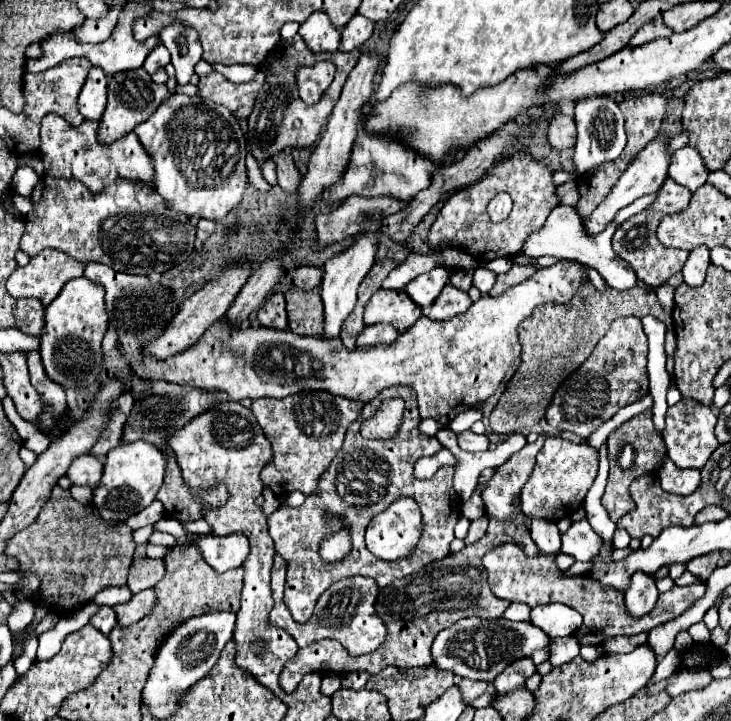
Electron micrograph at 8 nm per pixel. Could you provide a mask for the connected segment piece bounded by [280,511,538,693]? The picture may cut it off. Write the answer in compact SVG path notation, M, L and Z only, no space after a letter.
M520 511L514 517L508 517L508 521L496 521L496 517L488 517L488 519L490 519L488 531L480 541L476 541L470 547L464 547L460 553L450 553L440 561L432 561L426 567L422 567L418 573L398 579L390 587L380 591L376 601L376 611L388 627L386 641L384 645L380 645L380 649L362 657L352 657L350 653L346 653L342 645L336 645L336 641L332 639L316 641L304 649L298 649L298 653L284 665L284 671L280 675L282 689L286 693L292 693L306 673L314 673L318 669L344 675L350 671L380 673L384 667L390 667L390 665L400 669L428 667L432 665L430 645L438 635L438 631L446 629L448 625L454 625L462 617L472 617L472 615L494 617L494 619L500 617L506 611L508 601L498 599L496 595L490 593L486 573L480 563L482 557L502 543L516 543L518 547L522 547L526 555L538 555L538 549L530 539L530 531L524 525L526 517Z

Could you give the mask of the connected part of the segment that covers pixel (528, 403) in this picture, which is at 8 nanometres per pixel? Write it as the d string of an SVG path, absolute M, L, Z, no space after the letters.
M588 283L576 291L568 305L536 307L534 313L518 327L522 363L508 381L498 405L490 413L492 431L512 435L524 433L524 429L536 425L544 417L546 407L550 405L560 383L590 357L600 337L604 337L604 333L610 329L610 323L618 317L628 315L656 315L656 319L664 321L666 329L672 331L672 315L662 309L656 293L648 293L642 287L632 287L630 291L616 291L612 287L606 287L604 291L598 291L592 283Z

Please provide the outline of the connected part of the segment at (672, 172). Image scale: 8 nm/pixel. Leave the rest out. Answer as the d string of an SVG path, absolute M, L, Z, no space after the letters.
M682 147L680 151L672 153L672 165L668 167L668 177L684 187L688 187L692 193L706 183L708 169L704 167L704 161L700 155L696 155L696 149Z

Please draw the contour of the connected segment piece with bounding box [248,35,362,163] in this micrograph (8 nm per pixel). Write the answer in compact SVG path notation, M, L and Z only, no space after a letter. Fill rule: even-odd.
M294 35L290 41L282 41L280 49L282 49L282 53L278 55L276 63L272 63L268 81L260 89L260 93L256 97L256 105L248 117L248 143L252 147L252 155L256 157L258 163L274 157L276 153L280 153L284 149L294 149L294 147L308 149L318 141L322 127L328 123L328 117L340 97L342 85L346 83L350 71L354 69L354 65L358 63L358 57L362 53L360 49L354 49L348 53L346 51L314 53L312 49L308 49L308 45L304 45L304 39L300 35ZM318 61L332 61L336 65L336 77L316 105L304 105L304 101L300 99L298 89L296 89L294 73L300 65L314 65Z

